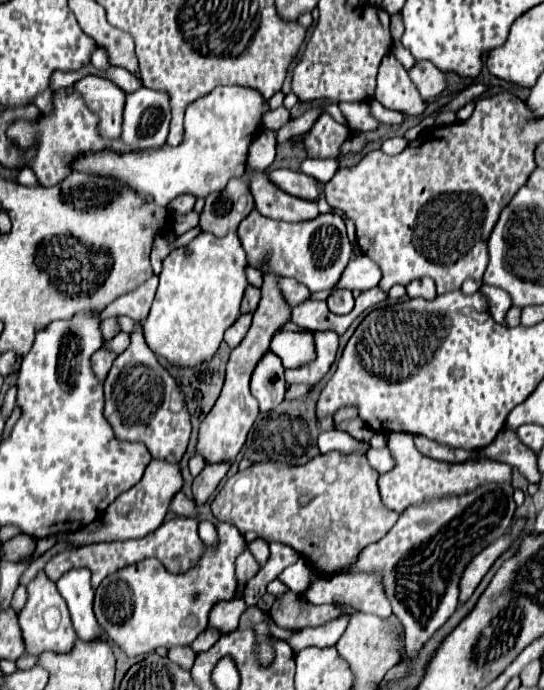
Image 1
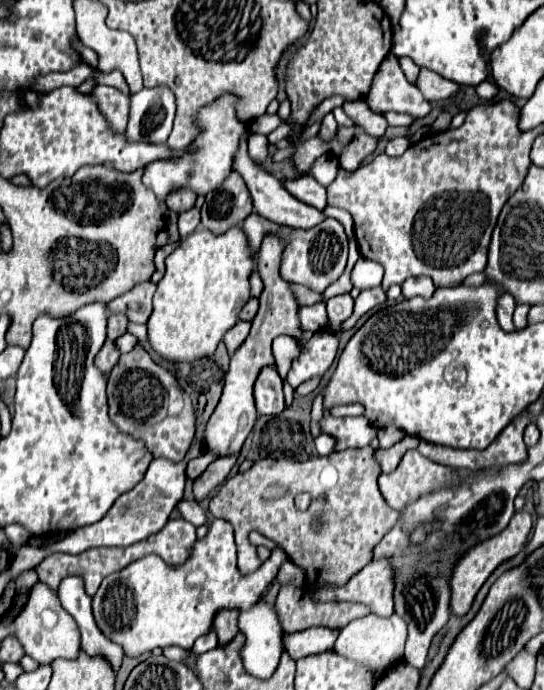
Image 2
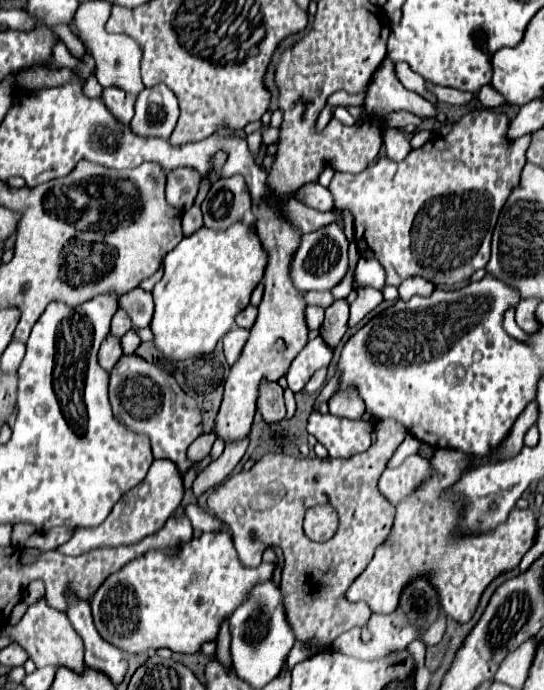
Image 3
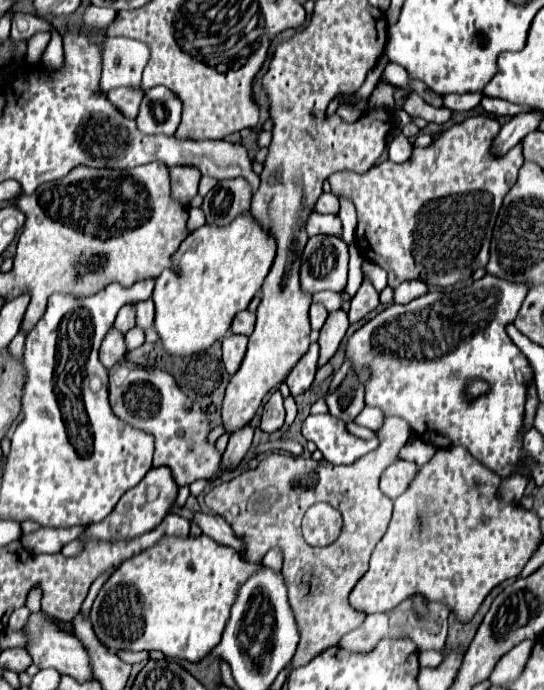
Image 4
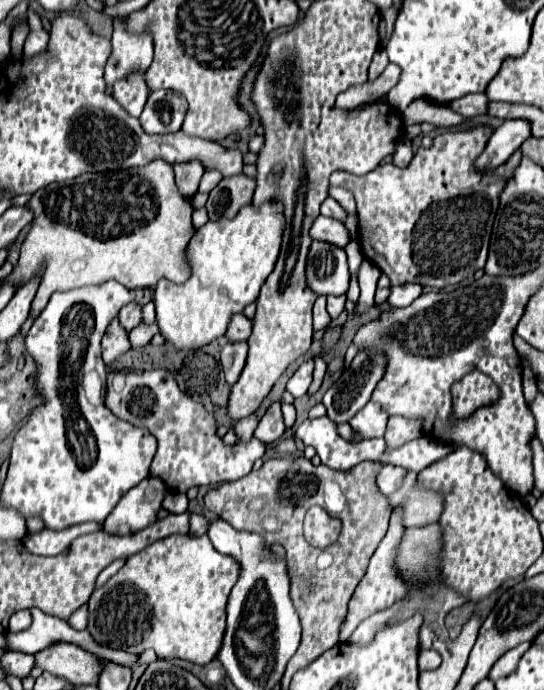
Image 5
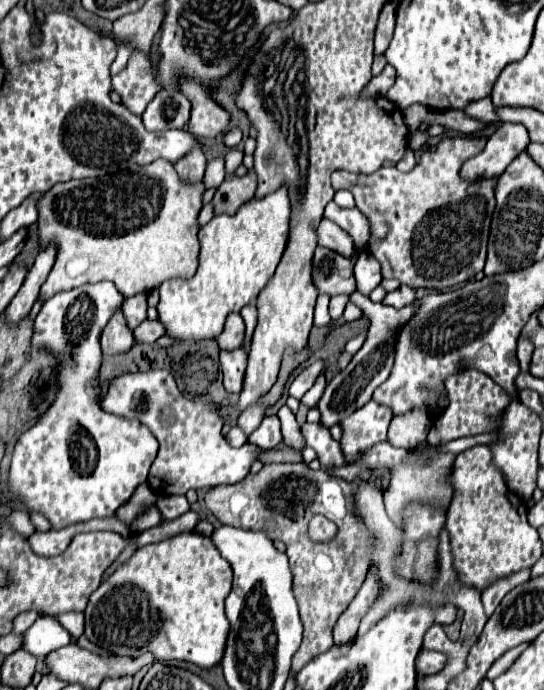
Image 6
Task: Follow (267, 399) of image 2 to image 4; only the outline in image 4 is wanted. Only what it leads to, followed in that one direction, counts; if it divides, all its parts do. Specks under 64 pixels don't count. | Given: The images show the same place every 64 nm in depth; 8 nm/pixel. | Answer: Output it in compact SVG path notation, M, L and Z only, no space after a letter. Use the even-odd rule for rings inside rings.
M274 392L268 400L268 404L264 404L264 412L262 412L262 422L260 422L260 430L262 432L278 432L284 426L284 406L282 406L282 396L280 392Z

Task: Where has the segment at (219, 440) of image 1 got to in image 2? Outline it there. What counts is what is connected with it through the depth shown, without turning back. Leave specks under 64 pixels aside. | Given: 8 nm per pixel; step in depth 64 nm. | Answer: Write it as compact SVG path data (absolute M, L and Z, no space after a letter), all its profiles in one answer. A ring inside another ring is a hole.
M266 234L260 246L258 254L258 272L264 282L264 292L260 296L260 310L256 318L252 320L252 330L244 344L234 352L230 360L230 370L226 374L226 384L222 398L214 410L214 414L208 420L206 426L206 450L216 454L232 454L238 452L250 434L254 422L256 422L256 406L254 406L254 382L264 366L274 366L274 354L272 354L272 340L280 334L292 336L296 342L302 340L302 326L298 318L298 302L292 294L290 284L280 276L280 262L282 262L282 250L284 242L276 234Z

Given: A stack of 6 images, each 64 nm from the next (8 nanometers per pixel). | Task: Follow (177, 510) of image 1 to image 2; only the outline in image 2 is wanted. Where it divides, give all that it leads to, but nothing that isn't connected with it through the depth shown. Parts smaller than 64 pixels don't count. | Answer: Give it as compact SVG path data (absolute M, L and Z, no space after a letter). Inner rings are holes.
M182 500L182 502L178 504L178 510L180 510L182 518L186 518L186 520L188 520L188 522L192 522L192 524L196 524L196 528L198 528L198 526L208 524L206 512L202 510L202 506L200 506L198 502L188 502L188 500Z

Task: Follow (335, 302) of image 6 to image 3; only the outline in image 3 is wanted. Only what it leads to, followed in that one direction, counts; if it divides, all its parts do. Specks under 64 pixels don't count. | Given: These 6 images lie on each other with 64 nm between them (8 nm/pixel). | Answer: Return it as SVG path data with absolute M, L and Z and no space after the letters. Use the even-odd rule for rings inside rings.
M306 292L304 296L306 296L308 304L316 304L316 306L322 306L322 308L332 306L332 302L334 302L334 296L330 292Z

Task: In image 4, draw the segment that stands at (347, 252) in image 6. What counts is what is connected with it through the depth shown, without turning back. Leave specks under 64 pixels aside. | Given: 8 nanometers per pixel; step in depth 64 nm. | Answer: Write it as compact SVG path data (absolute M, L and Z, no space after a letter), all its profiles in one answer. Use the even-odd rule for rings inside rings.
M314 212L308 218L306 230L308 230L308 236L324 234L324 236L338 236L340 238L342 236L342 222L334 214L318 214L318 212Z

